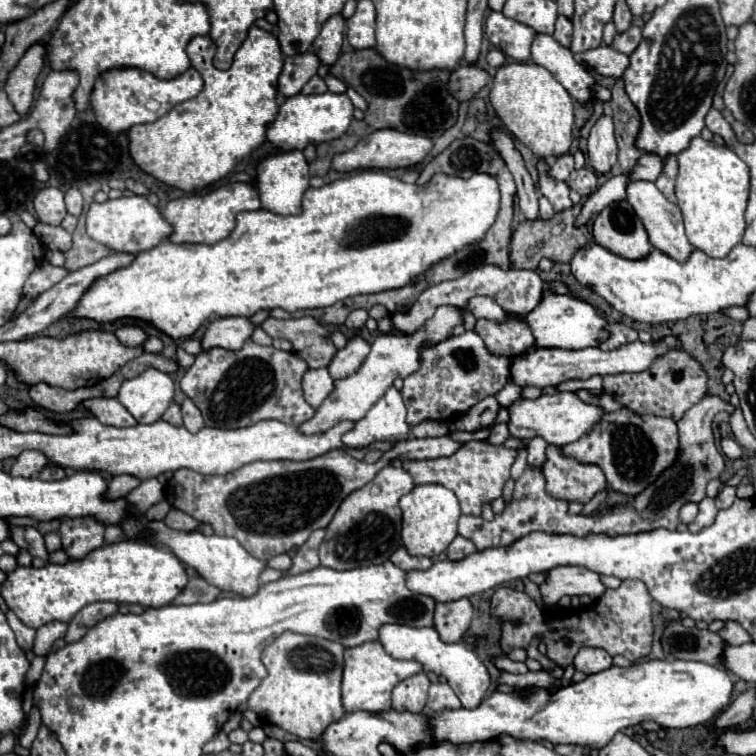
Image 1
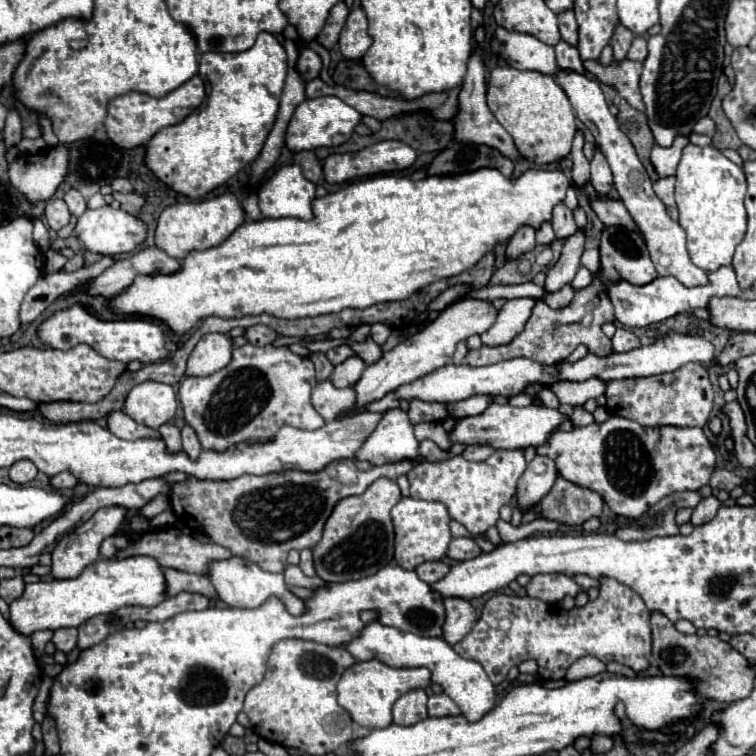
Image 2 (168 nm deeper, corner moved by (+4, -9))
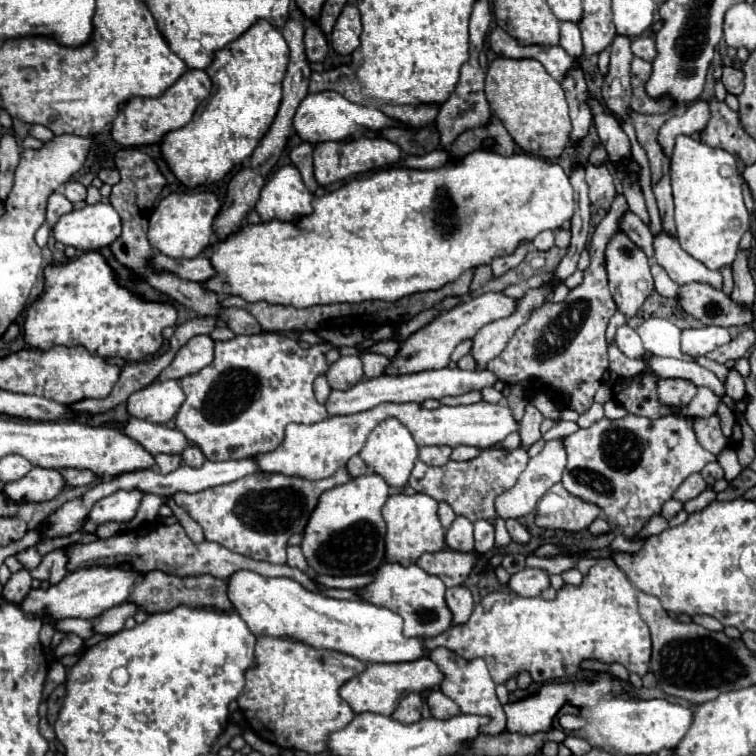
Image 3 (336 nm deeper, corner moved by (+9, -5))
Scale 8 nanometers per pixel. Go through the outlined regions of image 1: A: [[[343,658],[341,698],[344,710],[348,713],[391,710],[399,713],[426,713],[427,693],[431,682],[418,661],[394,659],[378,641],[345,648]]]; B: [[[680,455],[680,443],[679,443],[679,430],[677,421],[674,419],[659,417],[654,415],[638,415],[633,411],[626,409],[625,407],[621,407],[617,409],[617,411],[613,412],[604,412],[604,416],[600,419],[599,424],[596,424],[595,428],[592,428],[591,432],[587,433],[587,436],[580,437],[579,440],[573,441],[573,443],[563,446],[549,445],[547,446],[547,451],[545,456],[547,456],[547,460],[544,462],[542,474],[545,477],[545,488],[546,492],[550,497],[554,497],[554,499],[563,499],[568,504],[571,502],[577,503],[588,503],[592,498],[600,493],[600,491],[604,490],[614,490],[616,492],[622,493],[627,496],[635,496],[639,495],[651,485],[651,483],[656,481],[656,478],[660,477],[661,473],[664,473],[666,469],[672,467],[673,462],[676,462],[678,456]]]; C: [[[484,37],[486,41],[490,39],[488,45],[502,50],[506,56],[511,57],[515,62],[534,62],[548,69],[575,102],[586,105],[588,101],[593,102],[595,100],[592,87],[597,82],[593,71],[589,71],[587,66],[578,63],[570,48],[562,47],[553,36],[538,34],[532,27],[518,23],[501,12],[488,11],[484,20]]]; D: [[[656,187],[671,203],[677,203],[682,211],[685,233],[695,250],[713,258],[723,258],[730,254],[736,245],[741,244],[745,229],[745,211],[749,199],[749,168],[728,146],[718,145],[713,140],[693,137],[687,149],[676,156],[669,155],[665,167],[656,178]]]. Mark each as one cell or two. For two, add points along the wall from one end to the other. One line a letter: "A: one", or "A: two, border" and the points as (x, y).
A: two, border (423, 672), (418, 672), (404, 678), (391, 691), (392, 709)
B: two, border (559, 446), (566, 455), (574, 457), (580, 462), (596, 464), (603, 472), (608, 488)
C: two, border (538, 34), (533, 39), (530, 47), (531, 61)
D: two, border (675, 156), (678, 165), (677, 175), (674, 180), (674, 193), (677, 202)

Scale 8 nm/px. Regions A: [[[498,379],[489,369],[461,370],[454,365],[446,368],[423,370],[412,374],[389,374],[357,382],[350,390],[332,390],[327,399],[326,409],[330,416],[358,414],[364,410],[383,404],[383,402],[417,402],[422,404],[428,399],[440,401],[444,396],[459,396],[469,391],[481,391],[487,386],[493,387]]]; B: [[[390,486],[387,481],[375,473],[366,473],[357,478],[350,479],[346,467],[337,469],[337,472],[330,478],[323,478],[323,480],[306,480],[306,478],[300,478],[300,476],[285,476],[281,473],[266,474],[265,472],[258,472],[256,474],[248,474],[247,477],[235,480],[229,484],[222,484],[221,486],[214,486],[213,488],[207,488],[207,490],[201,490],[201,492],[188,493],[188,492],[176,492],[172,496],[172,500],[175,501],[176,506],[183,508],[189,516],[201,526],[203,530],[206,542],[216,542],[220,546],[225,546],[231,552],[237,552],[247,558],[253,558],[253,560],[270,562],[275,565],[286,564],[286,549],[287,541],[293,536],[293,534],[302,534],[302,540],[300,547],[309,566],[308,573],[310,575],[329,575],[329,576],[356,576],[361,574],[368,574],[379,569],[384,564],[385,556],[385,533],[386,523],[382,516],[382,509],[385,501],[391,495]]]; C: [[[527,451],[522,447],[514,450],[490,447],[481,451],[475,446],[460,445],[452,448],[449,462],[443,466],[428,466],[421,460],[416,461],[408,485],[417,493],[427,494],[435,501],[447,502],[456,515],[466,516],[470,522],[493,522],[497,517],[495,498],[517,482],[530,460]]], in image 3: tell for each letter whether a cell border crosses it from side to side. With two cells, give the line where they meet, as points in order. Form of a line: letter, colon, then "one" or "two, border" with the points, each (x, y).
A: one
B: two, border (349, 479), (334, 487), (330, 487), (318, 498), (302, 533)
C: two, border (482, 451), (474, 457), (463, 461), (449, 459)

